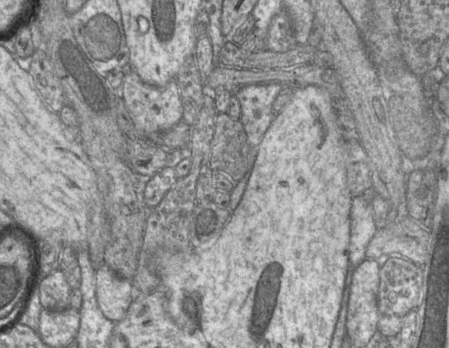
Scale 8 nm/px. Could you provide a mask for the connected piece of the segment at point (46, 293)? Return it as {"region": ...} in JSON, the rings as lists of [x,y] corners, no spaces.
{"region":[[[57,269],[39,283],[40,303],[47,310],[63,310],[70,304],[71,288],[63,272]]]}

